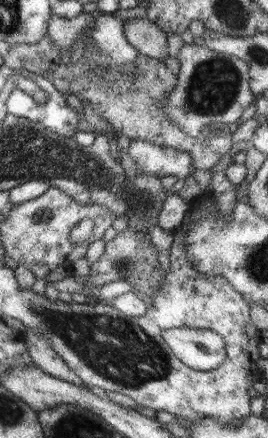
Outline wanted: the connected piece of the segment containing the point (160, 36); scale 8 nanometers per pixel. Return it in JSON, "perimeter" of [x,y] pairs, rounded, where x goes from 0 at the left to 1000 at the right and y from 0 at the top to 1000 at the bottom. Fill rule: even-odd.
{"perimeter":[[[481,39],[459,55],[470,89],[522,123],[604,142],[631,128],[623,75],[552,41]]]}

